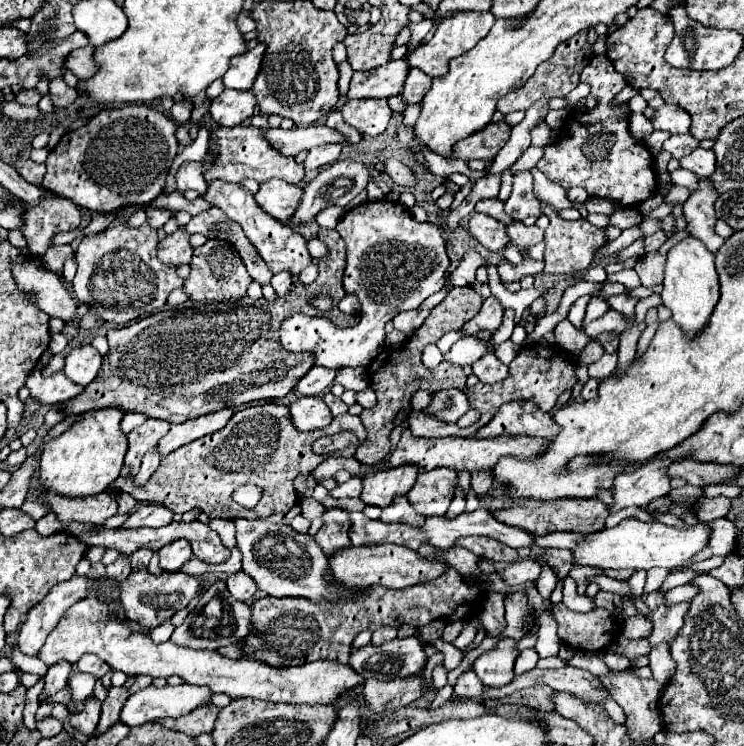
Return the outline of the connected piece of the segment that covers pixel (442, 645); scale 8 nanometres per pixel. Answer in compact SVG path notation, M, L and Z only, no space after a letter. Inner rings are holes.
M438 638L438 640L430 642L430 644L444 656L444 668L446 668L446 670L454 670L454 668L460 666L460 662L462 662L462 658L464 658L464 652L462 652L462 650L454 648L452 644L444 642L442 638Z

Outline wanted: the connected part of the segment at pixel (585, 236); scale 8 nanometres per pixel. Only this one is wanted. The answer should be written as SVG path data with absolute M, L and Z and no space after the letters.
M550 208L550 212L544 212L550 218L550 226L546 228L546 250L544 250L544 272L546 274L574 274L574 272L582 272L586 270L586 266L590 266L592 256L590 248L594 248L594 244L604 244L604 230L592 226L588 220L576 220L576 222L568 222L562 220L560 214L556 210Z

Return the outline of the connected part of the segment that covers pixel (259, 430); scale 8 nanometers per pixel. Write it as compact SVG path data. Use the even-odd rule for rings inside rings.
M248 406L234 412L232 420L218 434L194 440L164 456L158 470L144 486L134 484L134 478L120 476L108 486L108 490L112 488L118 492L126 492L138 502L162 504L178 514L184 514L188 510L200 510L210 518L262 518L270 522L282 522L284 514L298 502L292 480L298 474L310 474L324 460L324 456L316 456L312 452L312 442L320 436L330 436L342 430L352 430L362 442L366 440L366 430L360 422L360 416L348 414L348 418L334 418L332 424L324 430L296 432L294 424L290 424L290 416L286 416L286 406ZM240 484L258 484L264 488L262 500L256 508L246 510L232 500L232 492Z

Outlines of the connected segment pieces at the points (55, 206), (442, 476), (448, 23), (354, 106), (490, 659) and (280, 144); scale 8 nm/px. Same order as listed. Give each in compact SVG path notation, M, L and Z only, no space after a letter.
M46 196L38 206L24 204L24 226L20 228L28 240L28 250L34 258L42 258L50 248L50 238L60 230L74 230L80 226L80 208L62 196Z
M436 468L420 472L416 484L406 494L408 502L422 516L442 516L450 506L452 492L458 484L458 476L450 468Z
M458 12L458 14L454 14L450 20L444 20L438 26L438 30L436 30L436 34L432 36L430 42L426 42L424 46L420 46L418 50L414 50L408 56L410 66L420 68L430 78L444 76L448 72L448 62L452 58L462 56L464 52L468 52L470 48L474 48L474 44L478 44L484 36L488 36L488 32L490 32L490 28L492 28L494 22L496 22L496 18L490 12Z
M348 100L342 106L344 120L360 130L364 136L378 136L388 128L388 122L392 118L392 110L388 106L388 100Z
M500 638L492 650L484 652L474 662L474 672L478 670L478 678L484 686L502 688L514 678L514 660L518 654L520 652L512 638Z
M294 126L292 130L282 130L282 128L270 128L264 132L286 156L296 156L298 152L310 150L322 144L344 144L346 136L340 134L338 130L326 128L326 126Z

